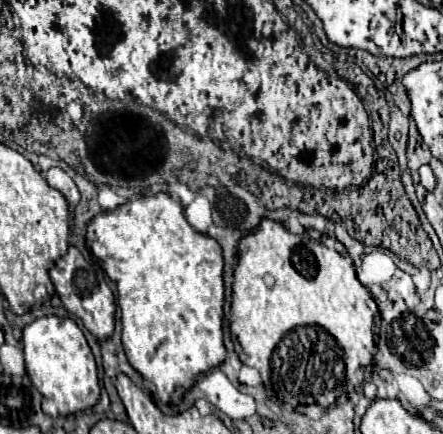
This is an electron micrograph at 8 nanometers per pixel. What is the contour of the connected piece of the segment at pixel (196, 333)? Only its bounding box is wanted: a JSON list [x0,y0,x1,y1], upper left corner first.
[87,193,225,405]

